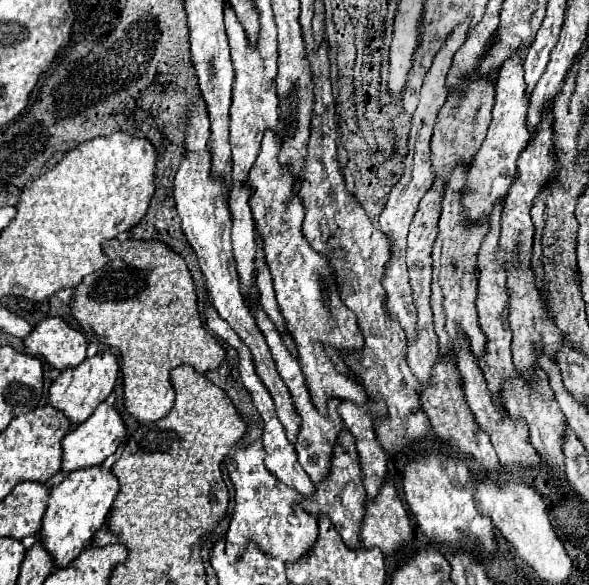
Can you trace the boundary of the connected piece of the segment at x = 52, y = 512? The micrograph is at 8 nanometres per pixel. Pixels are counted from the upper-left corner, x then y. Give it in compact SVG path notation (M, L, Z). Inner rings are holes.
M101 465L73 471L59 485L51 487L51 499L43 515L39 539L57 569L67 567L89 545L93 533L105 523L117 491L117 479L113 479L111 471Z

